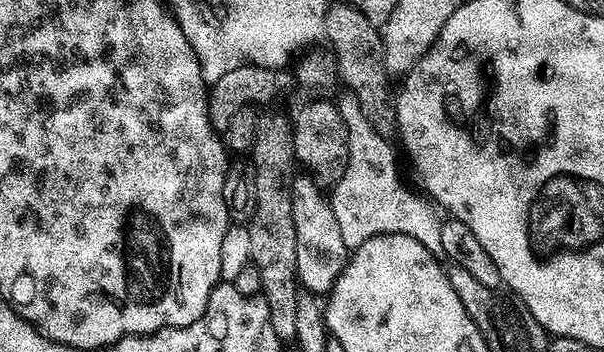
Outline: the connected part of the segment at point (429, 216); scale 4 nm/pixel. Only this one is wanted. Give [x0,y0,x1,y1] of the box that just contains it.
[331,91,444,258]

